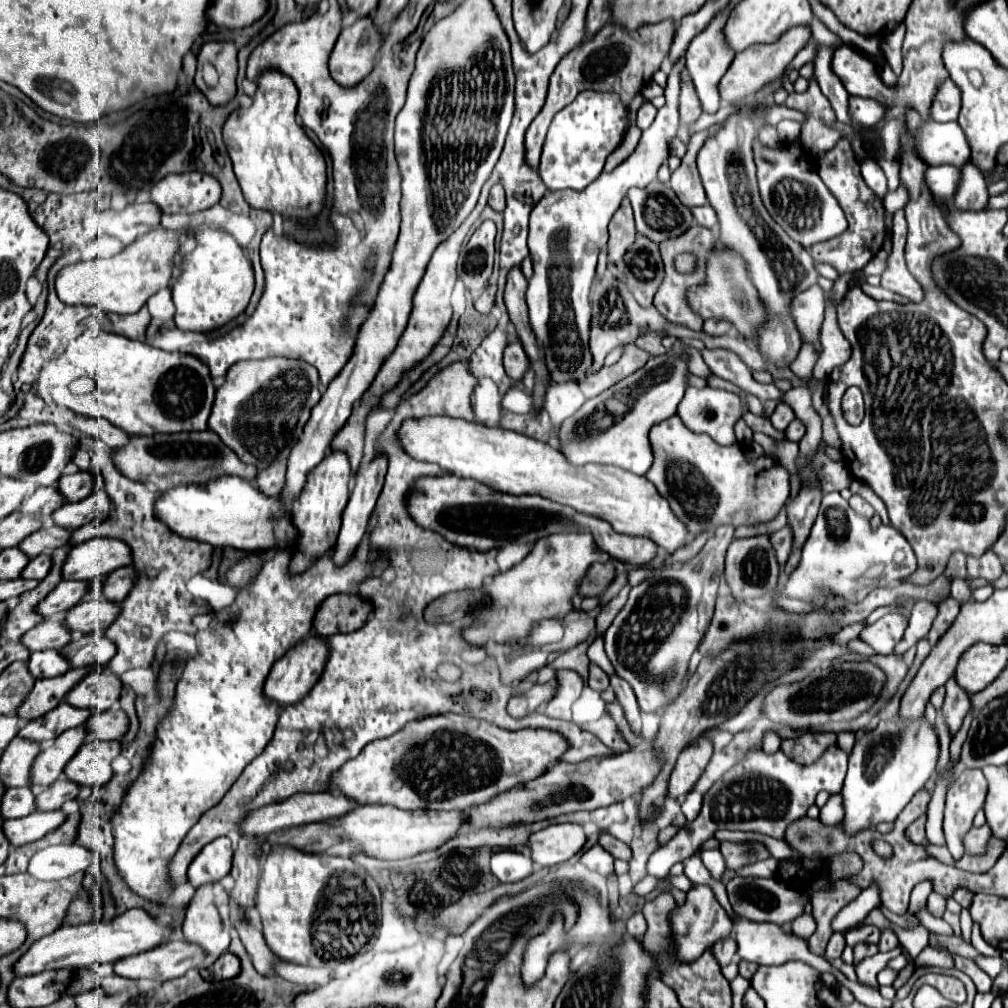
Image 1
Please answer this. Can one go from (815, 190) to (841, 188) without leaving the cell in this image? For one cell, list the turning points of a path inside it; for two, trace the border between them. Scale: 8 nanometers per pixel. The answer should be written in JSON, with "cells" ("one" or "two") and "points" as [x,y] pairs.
{"cells":"two","points":[[809,251],[813,245],[841,235],[848,227],[848,221],[843,209],[841,209],[835,196],[822,182],[815,165]]}

